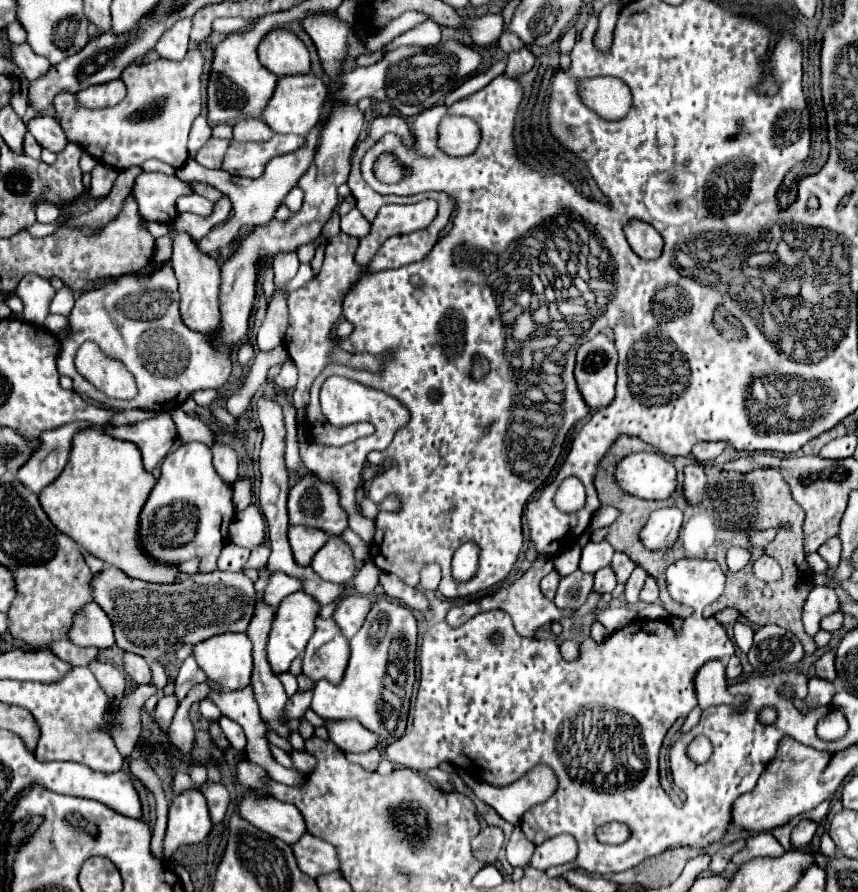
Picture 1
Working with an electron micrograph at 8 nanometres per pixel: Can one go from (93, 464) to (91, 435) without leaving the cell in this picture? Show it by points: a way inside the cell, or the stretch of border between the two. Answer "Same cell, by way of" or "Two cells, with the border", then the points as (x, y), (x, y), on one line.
Same cell, by way of (89, 450)

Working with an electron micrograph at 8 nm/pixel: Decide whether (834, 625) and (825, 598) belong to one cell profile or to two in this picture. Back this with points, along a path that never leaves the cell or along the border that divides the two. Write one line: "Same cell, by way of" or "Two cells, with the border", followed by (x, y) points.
Two cells, with the border (821, 630), (820, 621), (825, 616), (829, 616), (829, 614), (832, 614), (833, 612), (840, 611)

